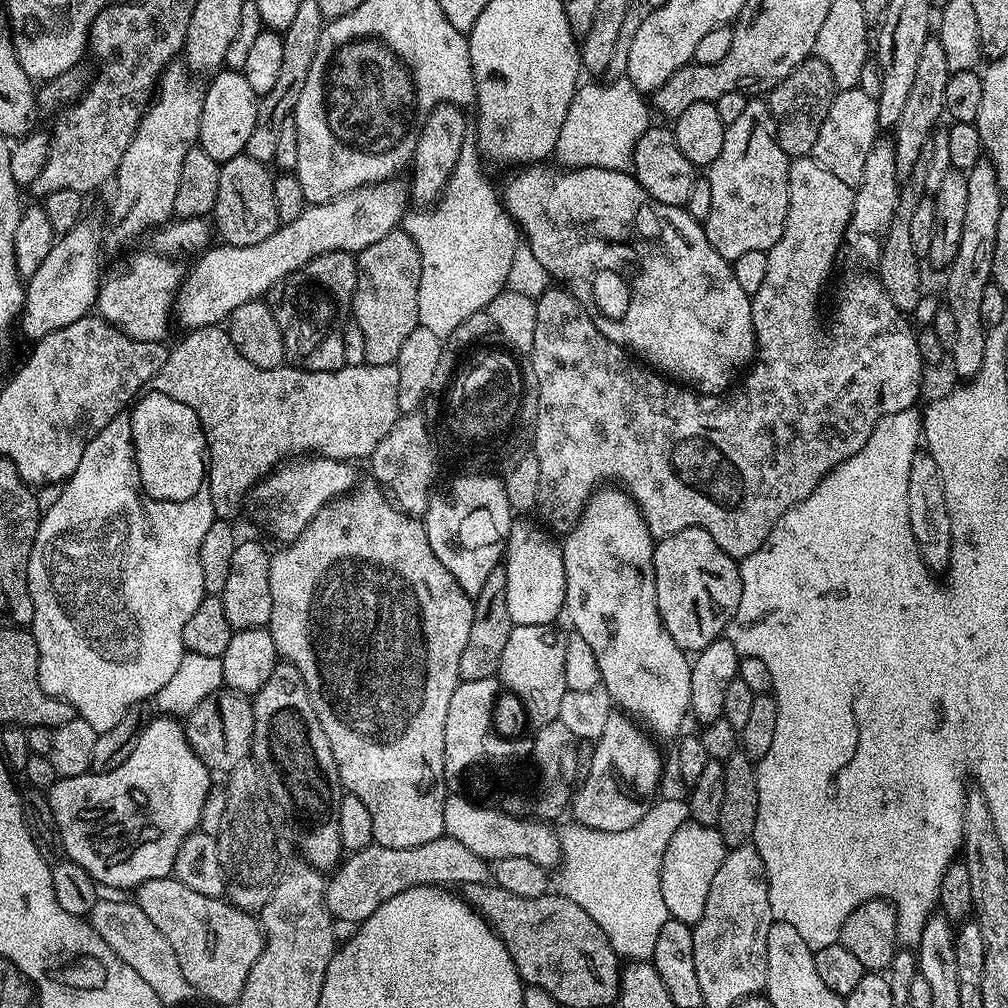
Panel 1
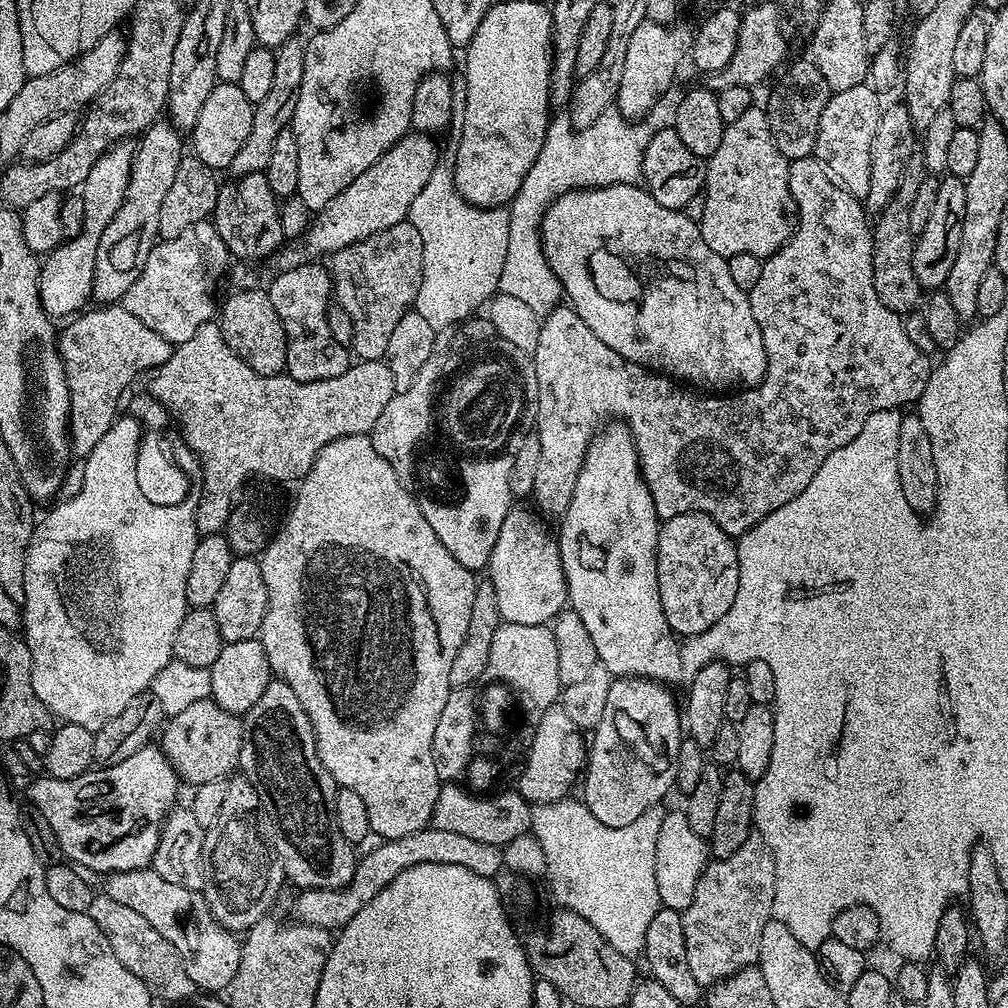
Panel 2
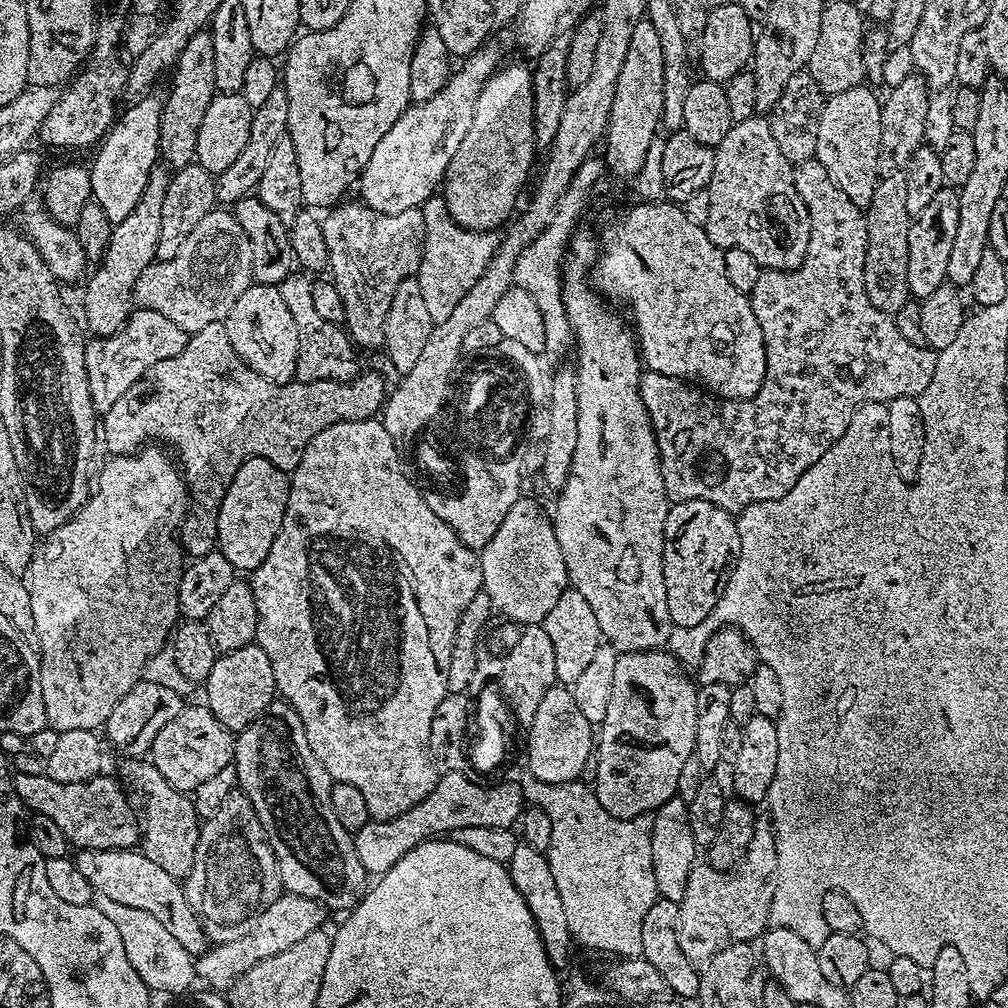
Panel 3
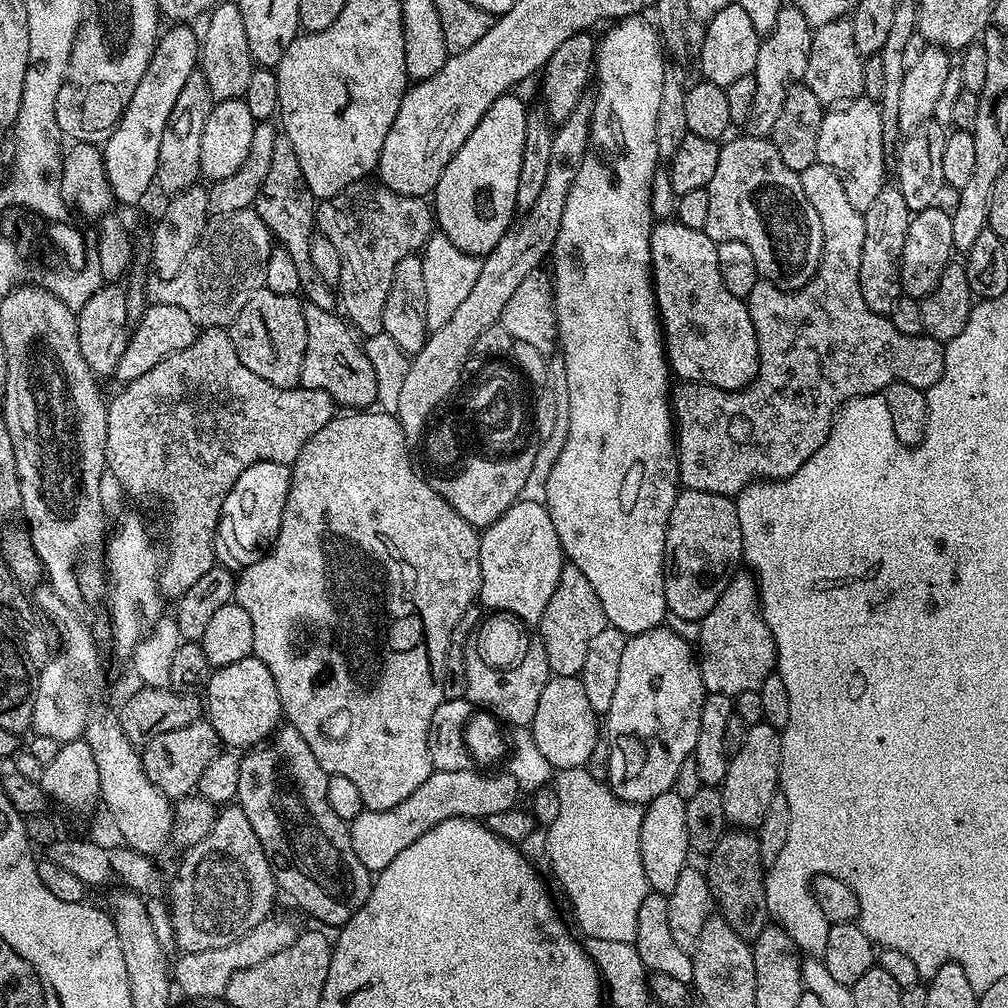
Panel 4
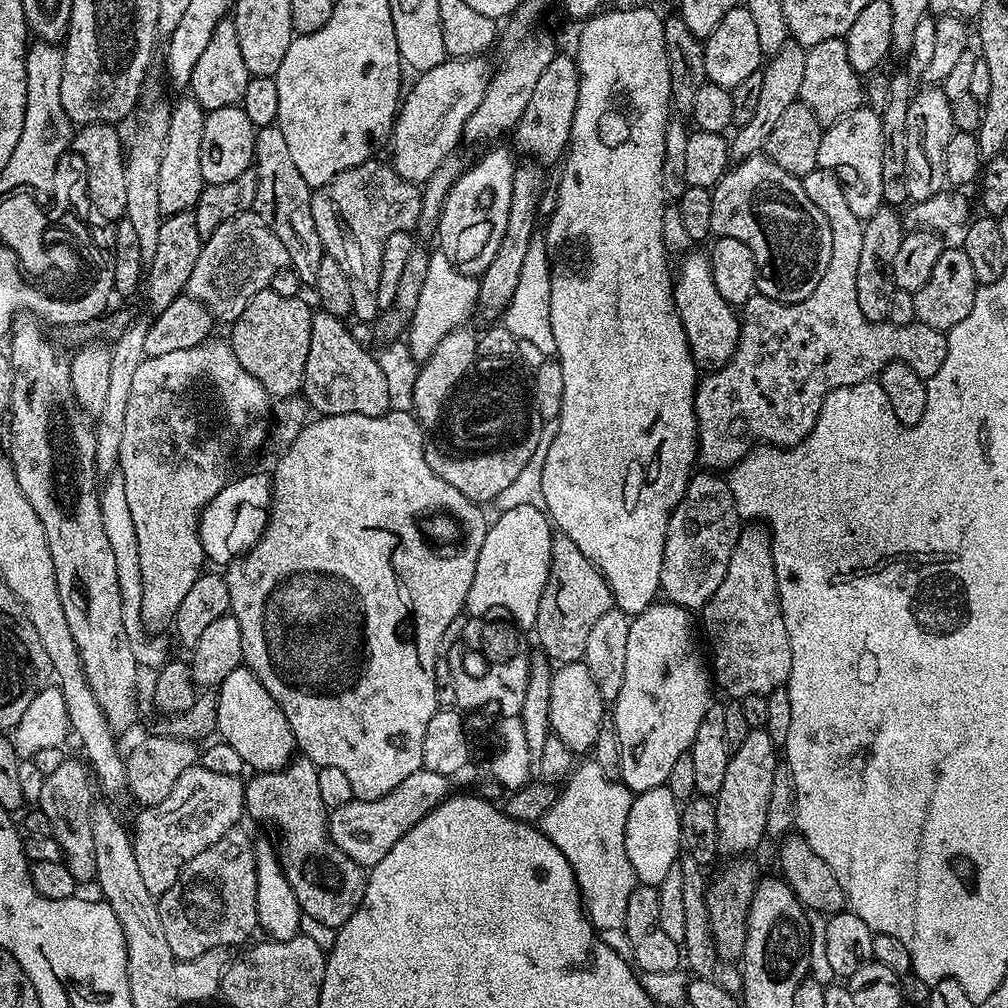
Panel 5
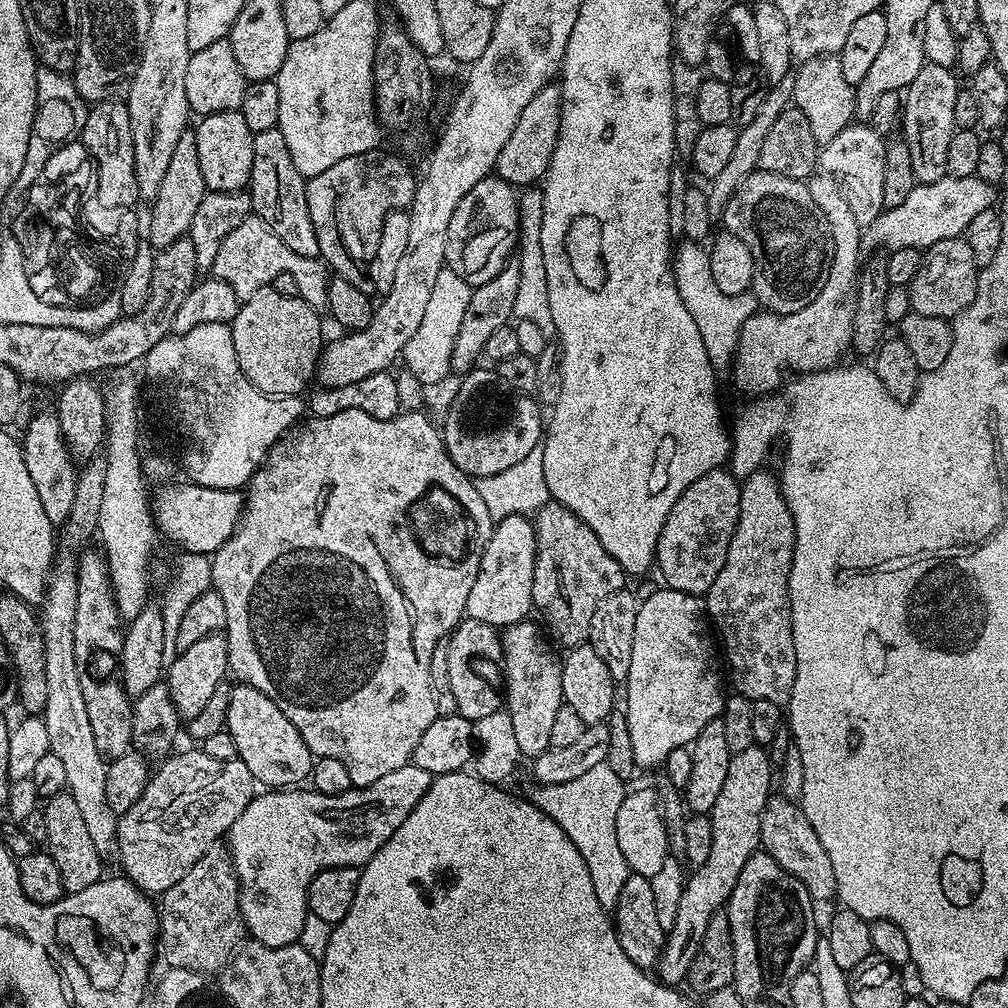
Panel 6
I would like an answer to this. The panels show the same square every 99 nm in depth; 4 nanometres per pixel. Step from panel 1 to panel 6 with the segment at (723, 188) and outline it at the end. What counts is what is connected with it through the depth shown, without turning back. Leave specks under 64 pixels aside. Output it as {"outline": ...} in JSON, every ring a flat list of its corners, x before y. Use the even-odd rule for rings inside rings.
{"outline":[[761,170,750,173,726,202,722,223,723,231,742,238,754,254,751,291,761,309,785,316,818,298,826,278,830,278,834,238,805,181]]}

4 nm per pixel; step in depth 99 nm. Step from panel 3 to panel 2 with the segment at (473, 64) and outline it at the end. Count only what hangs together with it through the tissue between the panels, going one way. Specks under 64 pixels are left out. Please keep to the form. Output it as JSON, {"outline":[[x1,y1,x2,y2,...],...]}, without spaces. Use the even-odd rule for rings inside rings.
{"outline":[[413,131,403,136,393,148,386,150,370,170,362,170,350,186,342,194,338,194,315,213,314,219,302,237,303,256,296,248,285,247,271,257,270,264,276,272,285,272,305,263,308,258,328,258,334,252,341,252,346,246,356,244,359,240,370,238,398,222,408,219,408,211,422,191,422,186,430,182,430,174,434,174,436,165,440,163,441,149,431,135],[288,248,288,249,287,249],[324,256,324,257,320,257]]}

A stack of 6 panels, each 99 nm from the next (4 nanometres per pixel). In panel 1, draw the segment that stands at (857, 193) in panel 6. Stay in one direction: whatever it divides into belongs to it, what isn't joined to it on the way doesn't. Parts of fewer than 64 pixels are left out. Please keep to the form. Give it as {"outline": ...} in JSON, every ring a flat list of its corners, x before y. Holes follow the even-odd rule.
{"outline":[[859,86,845,88,837,91,833,98,829,112,821,122,811,155,822,166,826,166,830,174,855,186,860,183,862,169,866,167,866,158,870,155,870,146,874,146,880,131,876,98,863,92]]}

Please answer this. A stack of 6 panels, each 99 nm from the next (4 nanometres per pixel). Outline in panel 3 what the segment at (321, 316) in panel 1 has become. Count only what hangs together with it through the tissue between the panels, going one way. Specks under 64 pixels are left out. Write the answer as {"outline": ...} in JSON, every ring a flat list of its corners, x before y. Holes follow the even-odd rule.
{"outline":[[293,274,278,285,282,298,294,314,294,322,298,326,298,366,296,380,299,382,346,382,359,376,362,365,356,361,358,355,351,336,341,325,325,322,314,310,314,294,312,280,304,274],[300,275,300,276,299,276]]}

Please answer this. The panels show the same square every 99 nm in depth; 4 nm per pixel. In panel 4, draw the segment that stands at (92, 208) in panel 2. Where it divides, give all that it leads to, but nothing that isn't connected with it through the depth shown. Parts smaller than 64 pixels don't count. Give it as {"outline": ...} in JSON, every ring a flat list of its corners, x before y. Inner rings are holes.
{"outline":[[177,23,157,39,150,66,146,66,146,74,142,74,142,82,138,82,130,98,130,106,126,106,122,118,102,145,106,178,117,205,138,203,147,194,148,187,151,189,155,185,158,149,162,143,162,130,166,130,166,118,170,118,170,110,174,110,174,102,178,102,178,94,182,86,186,86,186,78,197,71,200,63,201,37,197,29,195,32,188,27,192,26]]}

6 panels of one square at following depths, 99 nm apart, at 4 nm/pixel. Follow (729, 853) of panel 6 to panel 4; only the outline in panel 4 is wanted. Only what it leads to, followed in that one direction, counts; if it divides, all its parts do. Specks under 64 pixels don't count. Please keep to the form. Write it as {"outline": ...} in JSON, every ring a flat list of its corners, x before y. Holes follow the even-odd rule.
{"outline":[[754,724,746,738,742,738,742,746,731,753,726,778,719,785,724,819,729,825,752,830,764,821,766,810,780,787,780,737,778,729,770,724]]}

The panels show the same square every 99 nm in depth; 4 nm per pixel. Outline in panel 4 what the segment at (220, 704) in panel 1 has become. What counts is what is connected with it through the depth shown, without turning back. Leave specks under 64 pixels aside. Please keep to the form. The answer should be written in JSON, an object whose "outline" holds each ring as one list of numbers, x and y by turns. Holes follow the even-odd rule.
{"outline":[[204,718,190,722,190,726,182,726,182,730,166,730,166,734,158,734,149,744,143,745,146,778,170,798,191,796,196,792,198,778,202,778,206,766,214,762,221,748,214,726]]}

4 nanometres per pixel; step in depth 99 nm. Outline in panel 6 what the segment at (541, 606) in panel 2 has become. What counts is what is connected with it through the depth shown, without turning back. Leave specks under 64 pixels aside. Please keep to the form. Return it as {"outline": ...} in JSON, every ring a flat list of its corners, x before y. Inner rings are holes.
{"outline":[[527,515,510,516,492,529,490,542,482,554,478,578,470,589,467,619,491,624,497,630,527,621,533,611,532,587,536,561,536,526]]}

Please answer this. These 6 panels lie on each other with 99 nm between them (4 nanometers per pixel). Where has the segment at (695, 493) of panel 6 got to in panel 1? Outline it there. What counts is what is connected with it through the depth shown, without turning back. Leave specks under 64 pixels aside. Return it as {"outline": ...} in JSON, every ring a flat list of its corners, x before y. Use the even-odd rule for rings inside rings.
{"outline":[[701,528,678,530,678,534,670,534,659,541,652,549,652,561,660,617,676,645,689,654,695,654,710,646,710,642,721,639,742,598,742,578,738,561,726,554,726,550,722,550,722,546,718,546,718,542,714,542,714,538,710,538,710,534]]}

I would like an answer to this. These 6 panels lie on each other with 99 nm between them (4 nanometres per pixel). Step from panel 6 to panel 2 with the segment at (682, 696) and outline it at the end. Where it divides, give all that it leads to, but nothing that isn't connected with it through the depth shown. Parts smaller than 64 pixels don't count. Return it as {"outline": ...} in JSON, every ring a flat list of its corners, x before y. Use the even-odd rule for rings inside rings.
{"outline":[[622,676,613,679,610,694,606,694,606,714,602,714,602,722,598,722,598,726,594,729,593,736,596,737,590,740,590,751,586,756,586,771,582,776,582,784,584,780,584,793,582,793,584,805,590,810,590,814,594,814,594,818,598,818,598,822,615,828,630,826,630,822,642,818,642,814,646,814,646,810,650,810,650,806,661,803,665,799,663,796,668,791,673,791,678,770,678,750,682,739,682,712,678,704,676,708,676,700,672,697,672,691,671,687,661,684,659,680,649,680,642,676]]}

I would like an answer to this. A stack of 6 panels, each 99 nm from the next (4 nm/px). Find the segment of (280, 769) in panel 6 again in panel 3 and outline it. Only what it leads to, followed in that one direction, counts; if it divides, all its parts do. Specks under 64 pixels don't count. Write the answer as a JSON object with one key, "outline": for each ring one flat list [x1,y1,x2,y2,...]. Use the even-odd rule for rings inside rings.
{"outline":[[253,642,242,646,242,650,230,650,217,655,207,680,202,685,208,709,233,734,240,733,250,726,277,699,278,693,274,682,274,666,266,658,266,650]]}

